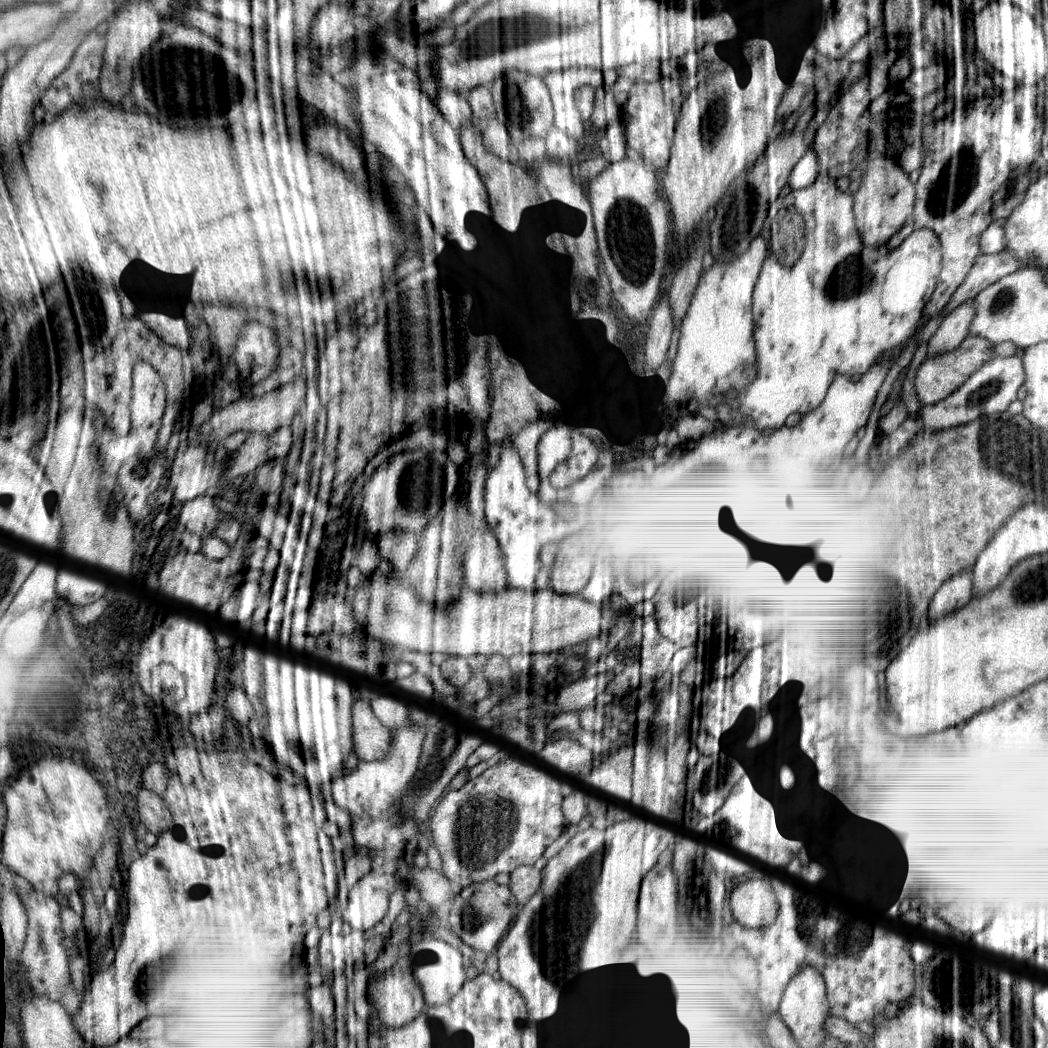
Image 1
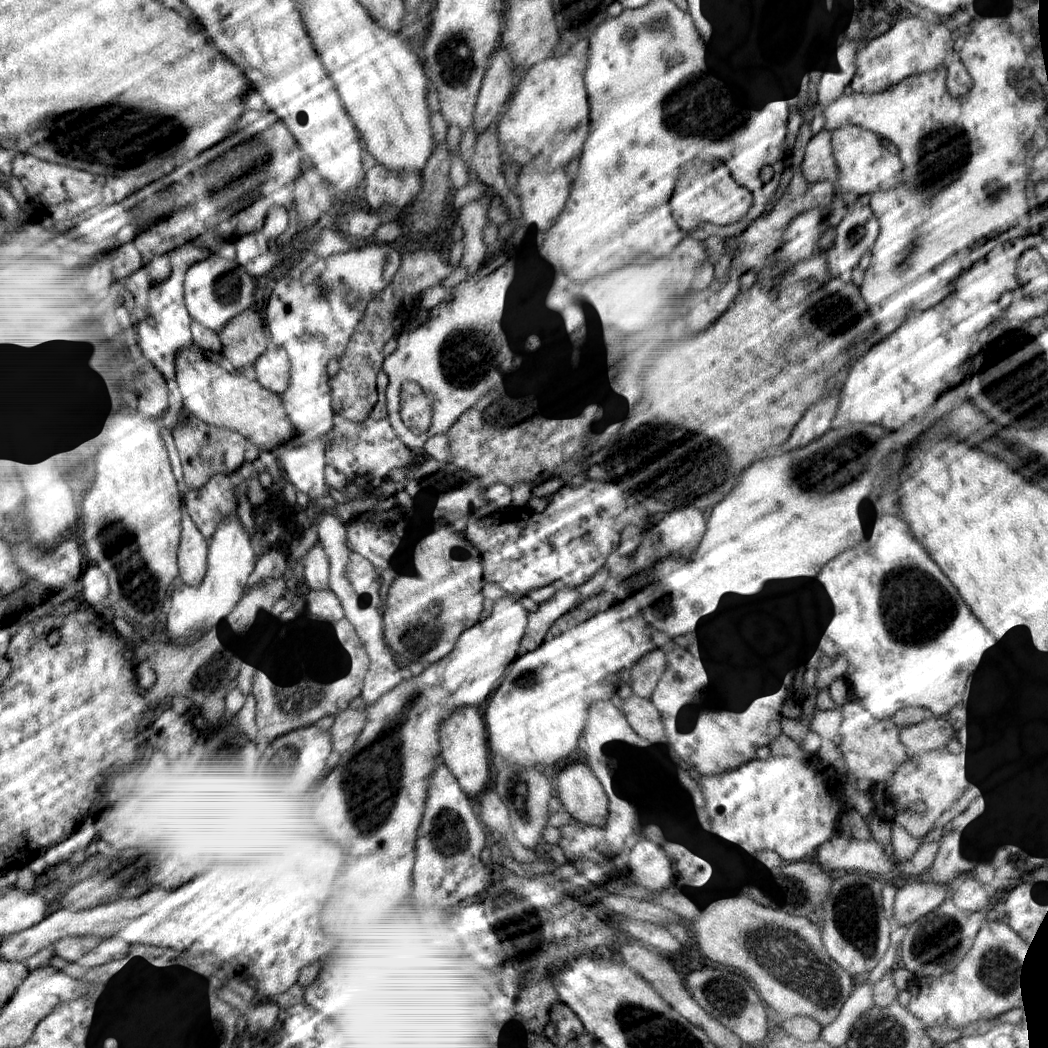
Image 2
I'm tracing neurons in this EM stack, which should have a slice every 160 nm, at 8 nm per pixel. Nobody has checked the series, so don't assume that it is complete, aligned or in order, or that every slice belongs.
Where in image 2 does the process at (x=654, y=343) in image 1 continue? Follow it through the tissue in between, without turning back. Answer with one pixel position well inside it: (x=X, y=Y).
(x=494, y=92)

